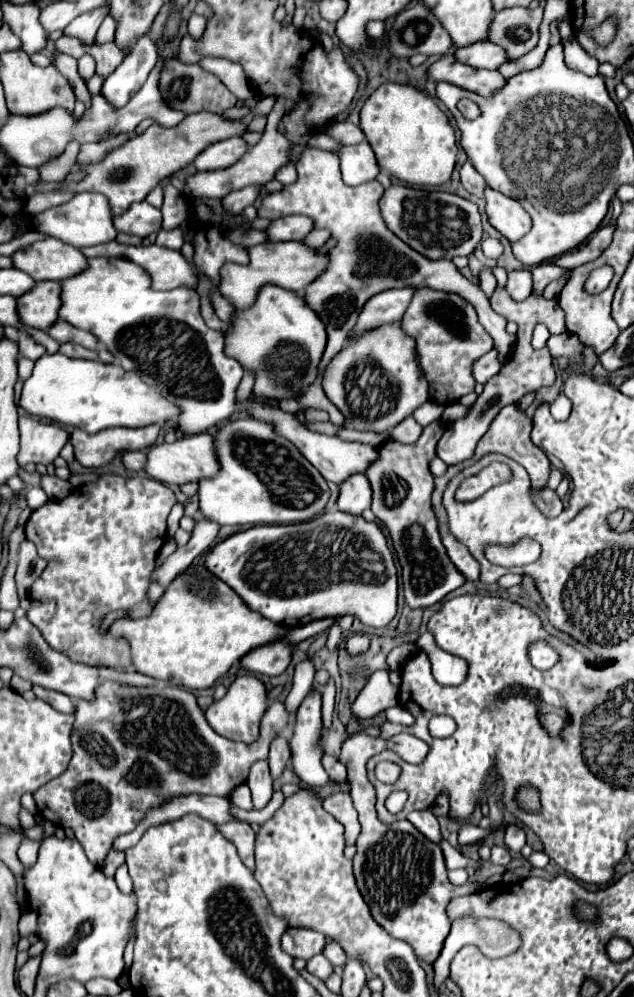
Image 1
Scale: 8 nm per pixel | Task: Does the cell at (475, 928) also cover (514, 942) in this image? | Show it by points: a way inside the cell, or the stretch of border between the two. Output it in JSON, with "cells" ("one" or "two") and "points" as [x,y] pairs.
{"cells":"one","points":[[492,940]]}

